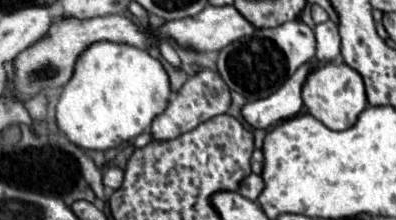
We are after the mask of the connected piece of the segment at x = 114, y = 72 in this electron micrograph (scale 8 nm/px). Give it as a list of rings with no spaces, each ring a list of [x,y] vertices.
[[[97,42],[83,52],[73,78],[63,86],[57,102],[57,126],[83,150],[109,150],[147,130],[155,116],[165,110],[167,100],[167,72],[147,50]]]

